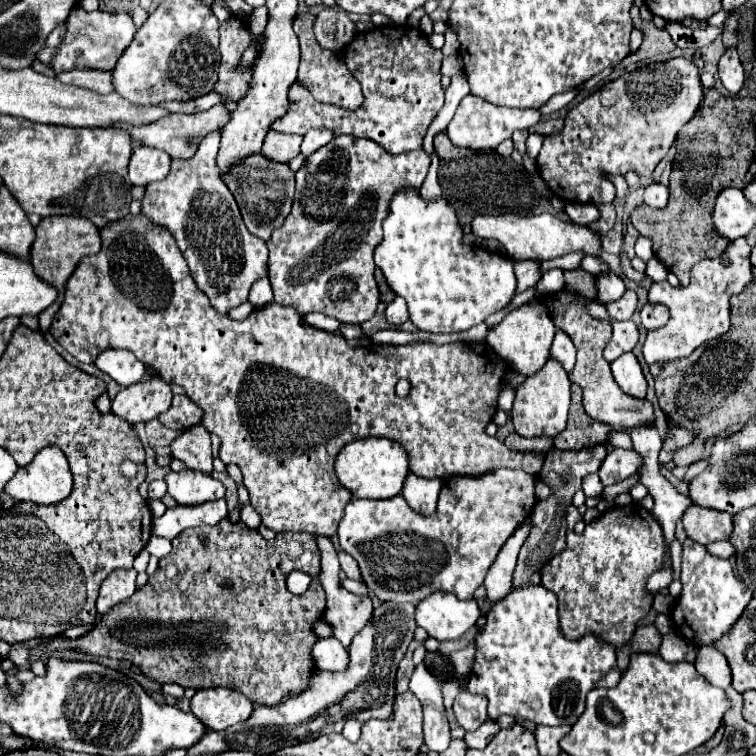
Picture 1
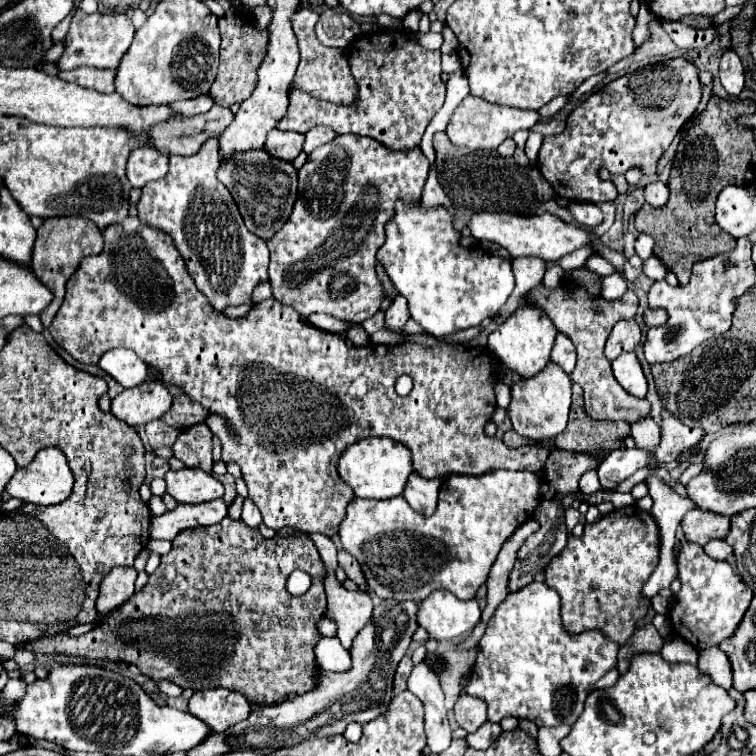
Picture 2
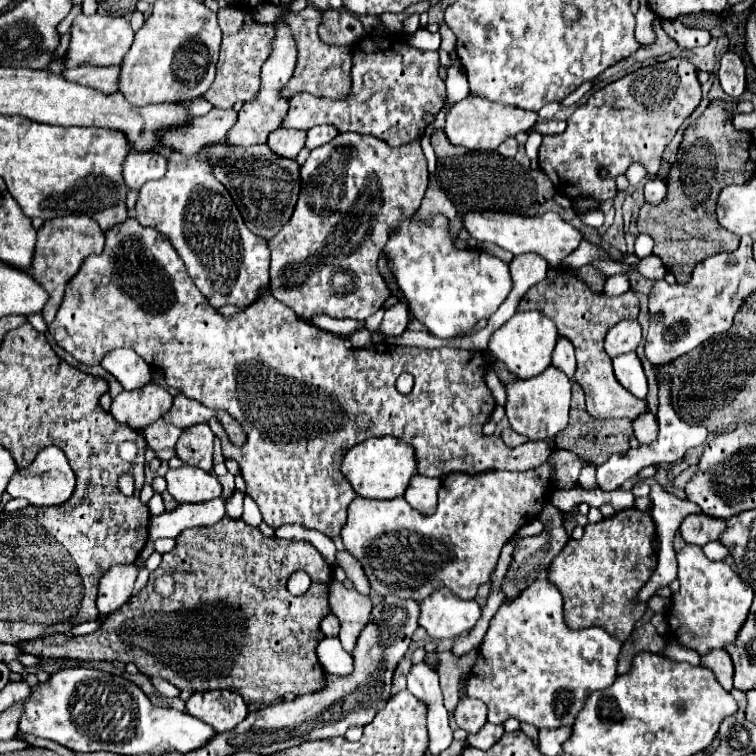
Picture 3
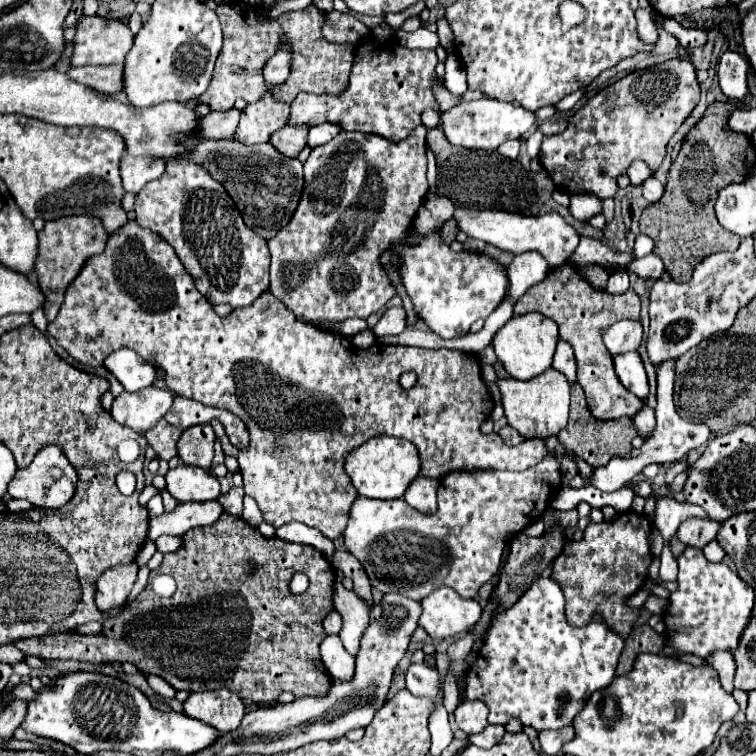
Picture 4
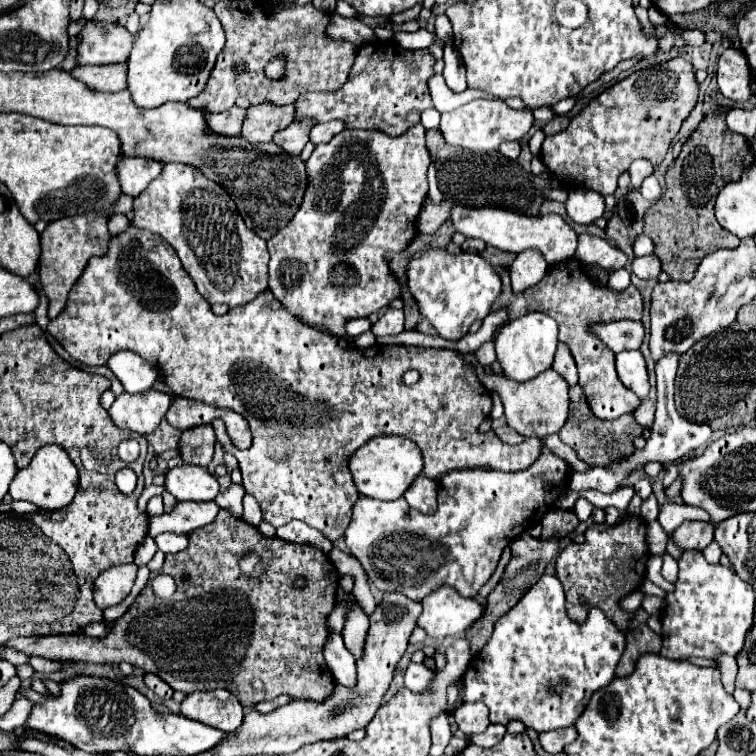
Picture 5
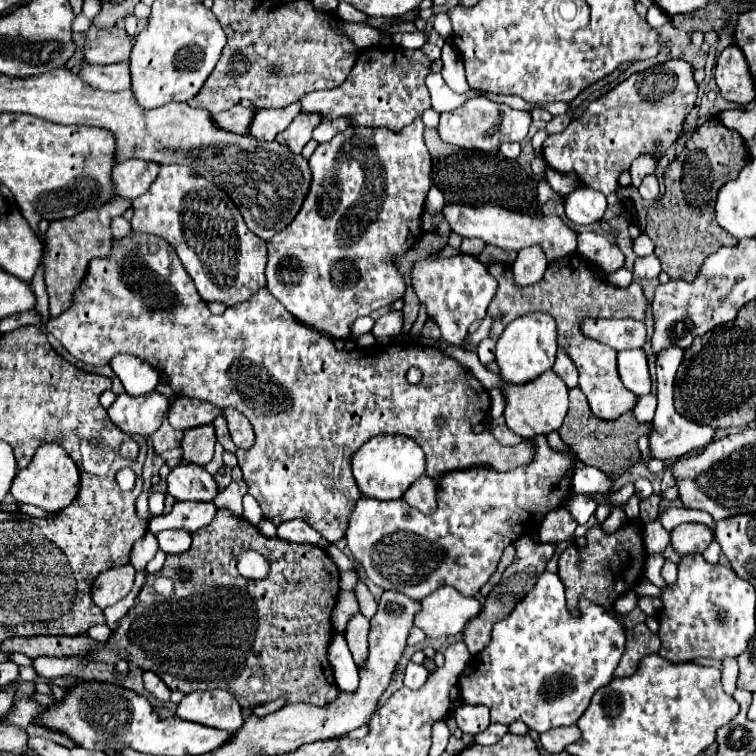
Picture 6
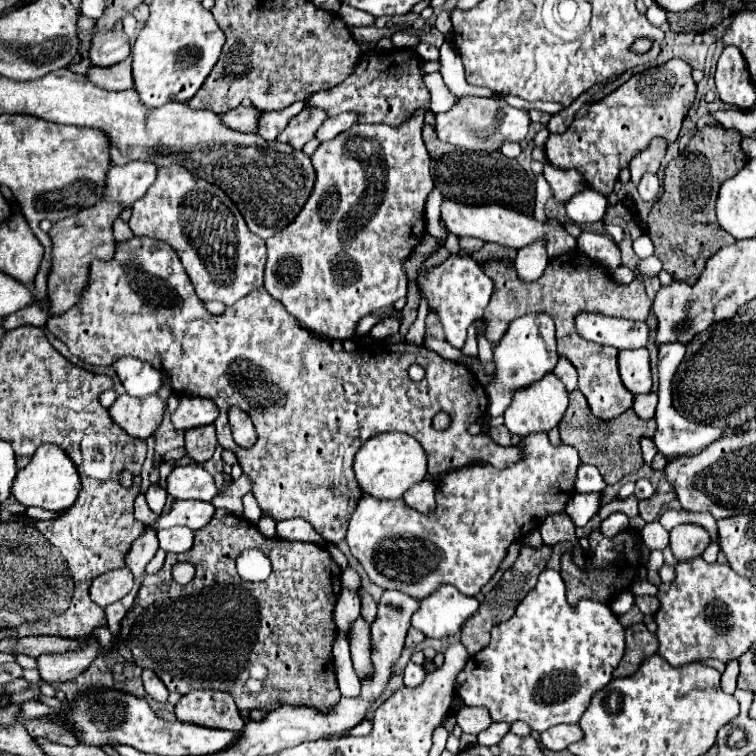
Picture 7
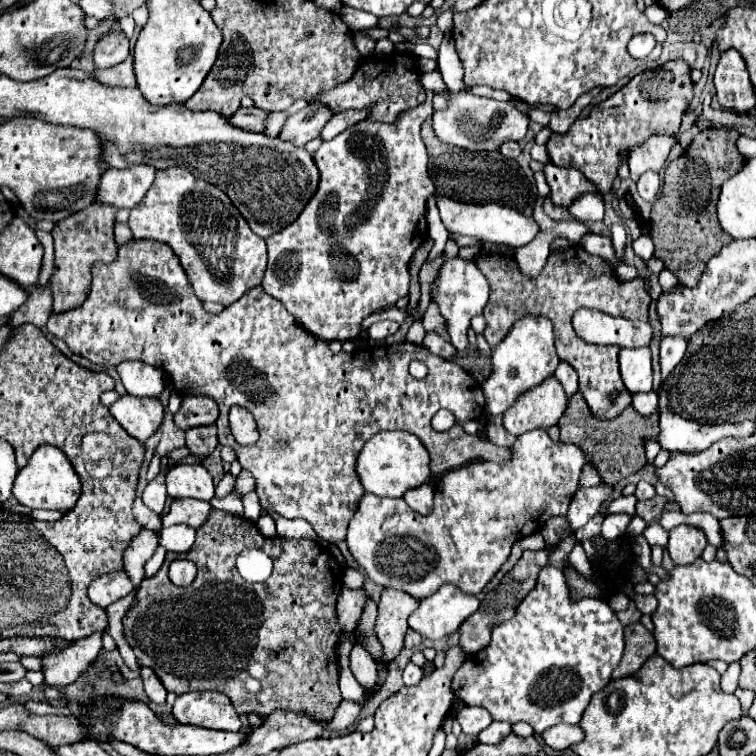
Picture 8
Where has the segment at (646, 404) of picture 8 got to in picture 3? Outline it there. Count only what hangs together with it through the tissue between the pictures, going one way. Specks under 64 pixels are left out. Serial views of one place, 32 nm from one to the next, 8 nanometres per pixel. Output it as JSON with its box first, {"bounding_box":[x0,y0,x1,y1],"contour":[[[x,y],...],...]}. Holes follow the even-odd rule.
{"bounding_box":[632,412,658,446],"contour":[[[650,412],[638,416],[638,418],[632,422],[632,428],[634,428],[634,438],[640,442],[640,446],[646,446],[646,444],[656,442],[658,422],[656,422],[656,418],[654,418]]]}

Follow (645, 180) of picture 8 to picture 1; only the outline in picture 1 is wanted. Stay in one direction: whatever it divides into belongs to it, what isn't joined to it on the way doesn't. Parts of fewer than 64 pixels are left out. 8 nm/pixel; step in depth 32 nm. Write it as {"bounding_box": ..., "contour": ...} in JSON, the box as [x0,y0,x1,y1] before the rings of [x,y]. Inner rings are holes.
{"bounding_box":[644,184,668,210],"contour":[[[648,184],[644,188],[644,204],[648,204],[654,210],[666,208],[668,204],[668,188],[662,184]]]}

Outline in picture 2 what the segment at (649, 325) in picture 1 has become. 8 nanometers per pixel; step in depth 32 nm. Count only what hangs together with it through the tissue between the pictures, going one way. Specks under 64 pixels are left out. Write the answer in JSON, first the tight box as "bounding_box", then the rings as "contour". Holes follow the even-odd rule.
{"bounding_box":[644,308,666,328],"contour":[[[646,308],[644,310],[644,324],[648,328],[664,326],[666,324],[666,312],[664,312],[664,308]]]}

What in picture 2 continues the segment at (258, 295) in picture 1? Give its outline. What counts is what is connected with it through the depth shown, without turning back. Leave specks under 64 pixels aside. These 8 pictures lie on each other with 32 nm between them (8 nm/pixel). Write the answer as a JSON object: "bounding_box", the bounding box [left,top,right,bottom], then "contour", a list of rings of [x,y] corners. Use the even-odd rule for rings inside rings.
{"bounding_box":[252,282,272,304],"contour":[[[268,282],[256,284],[256,288],[254,288],[254,292],[252,292],[252,304],[260,304],[260,302],[264,302],[264,300],[268,300],[268,298],[272,298],[272,288],[270,288],[270,284],[268,284]]]}

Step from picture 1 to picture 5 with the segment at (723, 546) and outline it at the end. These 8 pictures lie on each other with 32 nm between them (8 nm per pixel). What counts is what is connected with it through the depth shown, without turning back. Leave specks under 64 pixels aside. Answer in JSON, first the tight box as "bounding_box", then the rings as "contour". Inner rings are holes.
{"bounding_box":[702,542,722,564],"contour":[[[712,542],[712,544],[708,544],[708,546],[702,550],[702,554],[704,554],[704,558],[706,558],[710,564],[716,564],[716,562],[722,558],[722,548],[720,548],[716,542]]]}

